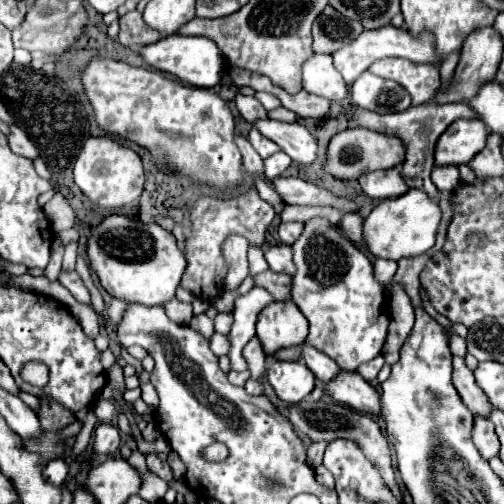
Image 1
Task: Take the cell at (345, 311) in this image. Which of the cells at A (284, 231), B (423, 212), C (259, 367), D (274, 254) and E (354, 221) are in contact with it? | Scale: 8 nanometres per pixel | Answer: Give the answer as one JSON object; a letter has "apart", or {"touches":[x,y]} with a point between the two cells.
{"A":{"touches":[299,236]},"B":{"touches":[368,253]},"C":"apart","D":{"touches":[293,261]},"E":{"touches":[347,236]}}

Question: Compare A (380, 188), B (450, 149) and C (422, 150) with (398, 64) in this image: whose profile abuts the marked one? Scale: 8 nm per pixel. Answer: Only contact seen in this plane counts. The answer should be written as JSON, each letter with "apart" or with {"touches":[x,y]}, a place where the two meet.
{"A":"apart","B":"apart","C":{"touches":[422,104]}}

